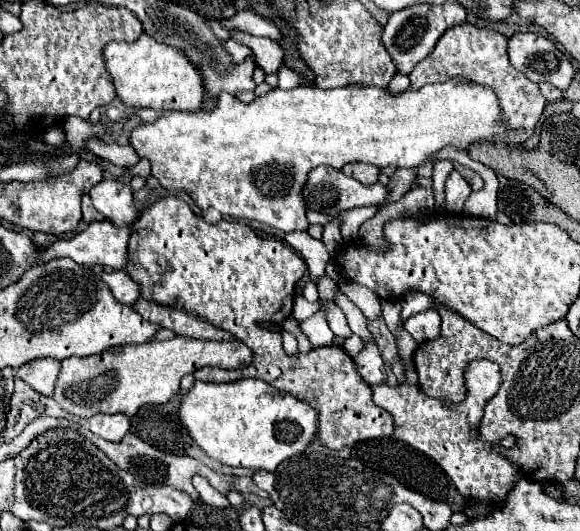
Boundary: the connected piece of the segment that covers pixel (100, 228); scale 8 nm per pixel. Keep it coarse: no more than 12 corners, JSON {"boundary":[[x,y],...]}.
{"boundary":[[95,221],[39,249],[37,263],[69,257],[123,269],[129,227]]}

